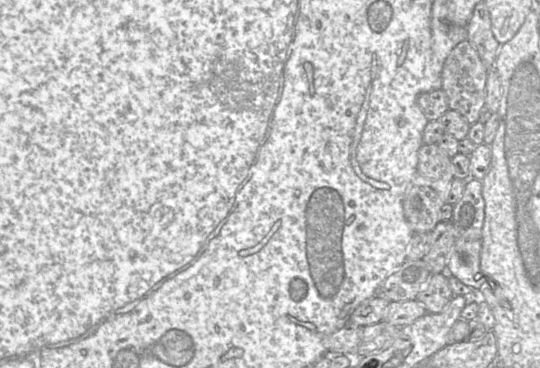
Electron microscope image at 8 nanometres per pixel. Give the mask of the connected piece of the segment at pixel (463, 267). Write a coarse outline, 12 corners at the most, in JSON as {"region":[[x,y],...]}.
{"region":[[457,241],[450,276],[480,289],[482,241]]}

